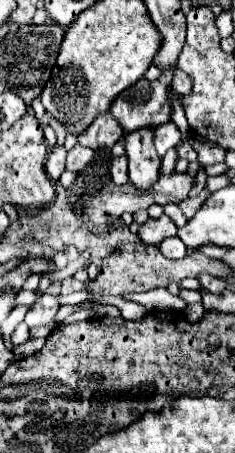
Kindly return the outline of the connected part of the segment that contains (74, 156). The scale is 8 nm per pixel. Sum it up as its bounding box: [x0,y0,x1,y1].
[65,146,95,172]

